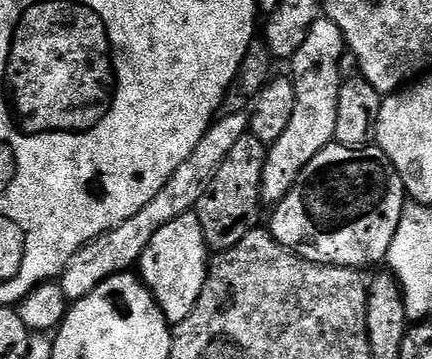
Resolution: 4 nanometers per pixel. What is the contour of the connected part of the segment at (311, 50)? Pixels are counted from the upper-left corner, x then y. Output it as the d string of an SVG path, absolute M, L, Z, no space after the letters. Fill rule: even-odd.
M322 16L311 25L310 30L299 50L294 53L292 65L292 83L294 86L294 111L292 116L285 119L282 135L274 142L274 147L269 147L266 156L266 165L262 167L262 196L263 203L277 204L282 197L294 186L298 173L315 158L326 146L334 142L336 132L336 108L338 107L338 88L343 81L344 75L338 71L338 65L342 62L342 50L344 54L344 39L342 30L329 18Z

